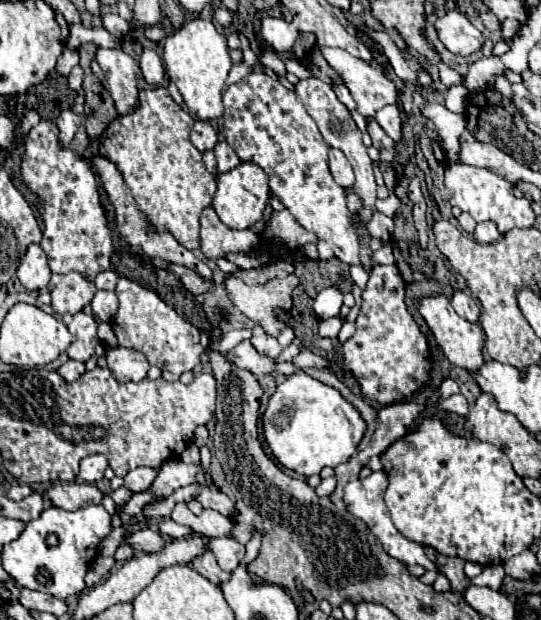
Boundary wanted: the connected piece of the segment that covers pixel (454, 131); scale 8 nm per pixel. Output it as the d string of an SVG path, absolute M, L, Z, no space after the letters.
M428 103L424 107L424 115L434 121L436 131L438 131L438 143L444 149L444 153L448 155L448 159L456 161L458 139L460 139L462 131L466 129L466 117L452 113L444 105L434 105L434 103Z

